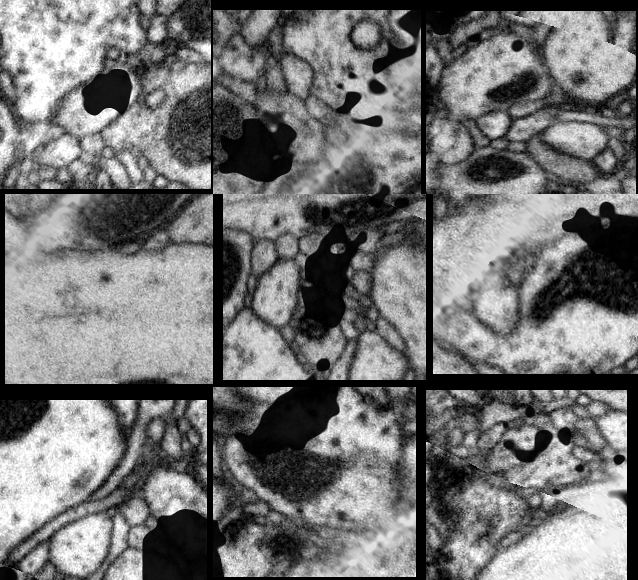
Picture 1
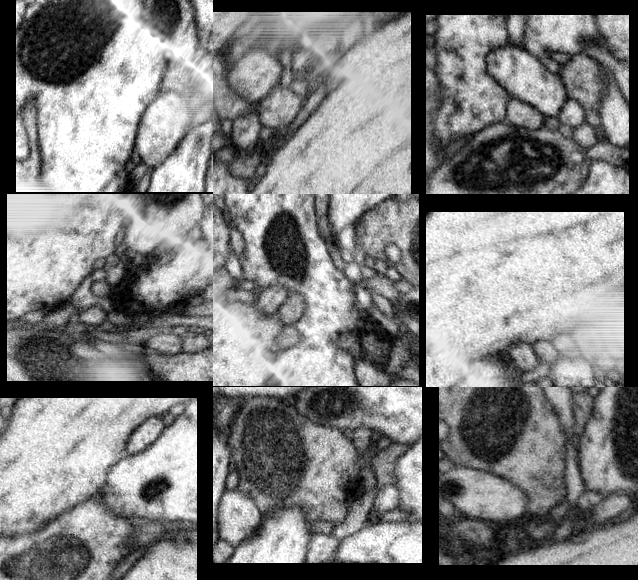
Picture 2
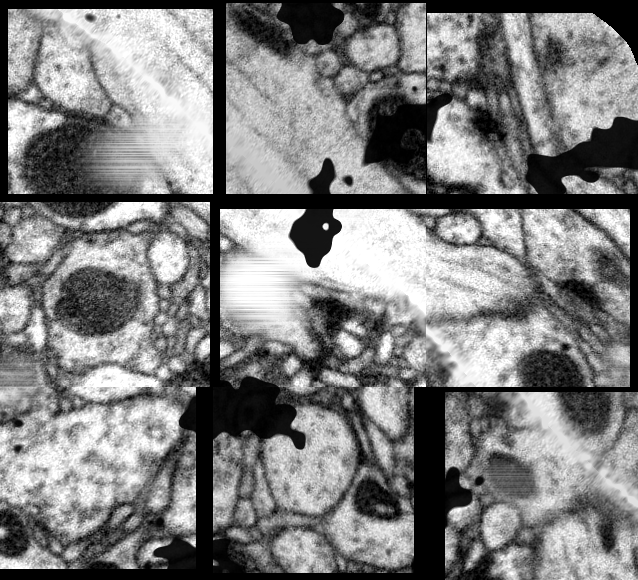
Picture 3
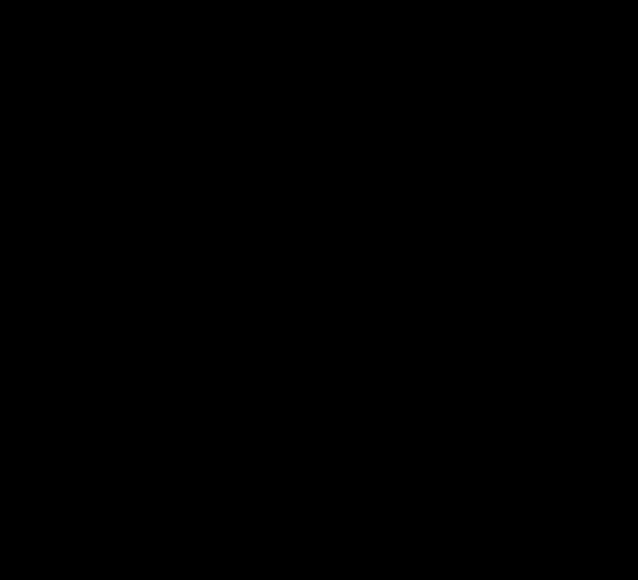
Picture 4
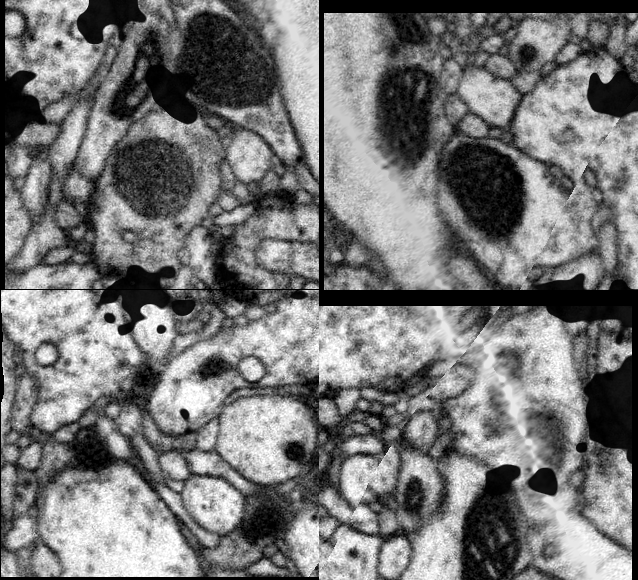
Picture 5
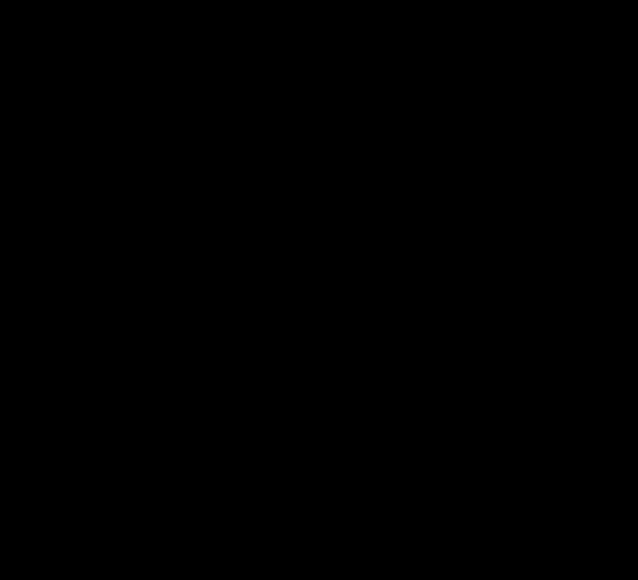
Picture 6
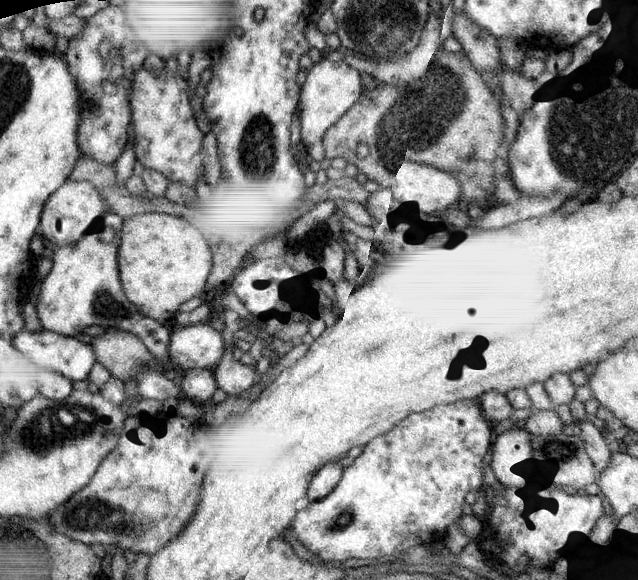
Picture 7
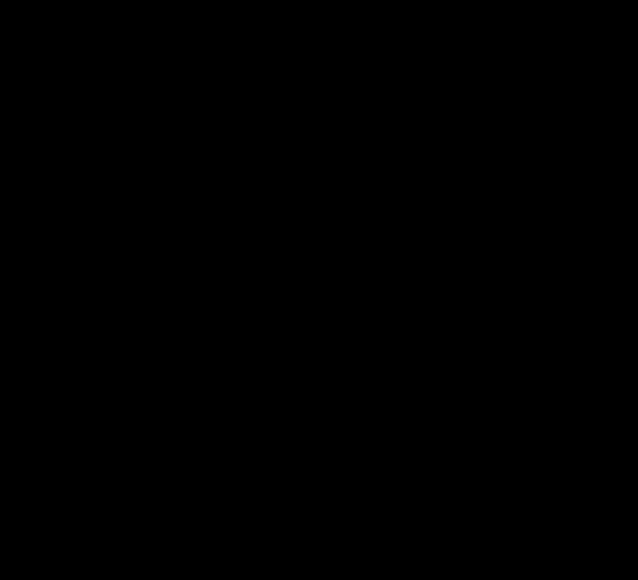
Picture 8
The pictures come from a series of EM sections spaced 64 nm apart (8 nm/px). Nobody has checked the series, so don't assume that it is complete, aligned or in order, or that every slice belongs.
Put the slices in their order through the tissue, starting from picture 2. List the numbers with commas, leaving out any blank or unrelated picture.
2, 7, 3, 1, 5

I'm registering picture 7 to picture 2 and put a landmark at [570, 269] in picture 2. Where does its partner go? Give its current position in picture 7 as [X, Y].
[548, 310]

